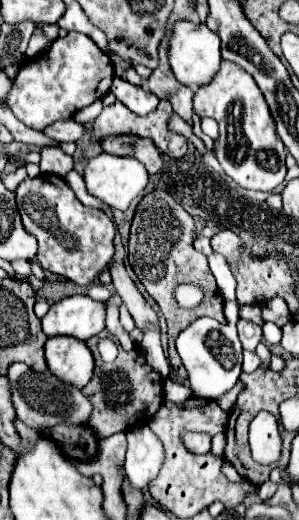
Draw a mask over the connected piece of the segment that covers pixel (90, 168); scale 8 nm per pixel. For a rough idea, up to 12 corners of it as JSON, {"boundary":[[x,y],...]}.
{"boundary":[[102,152],[86,162],[94,198],[116,210],[146,188],[136,158]]}

